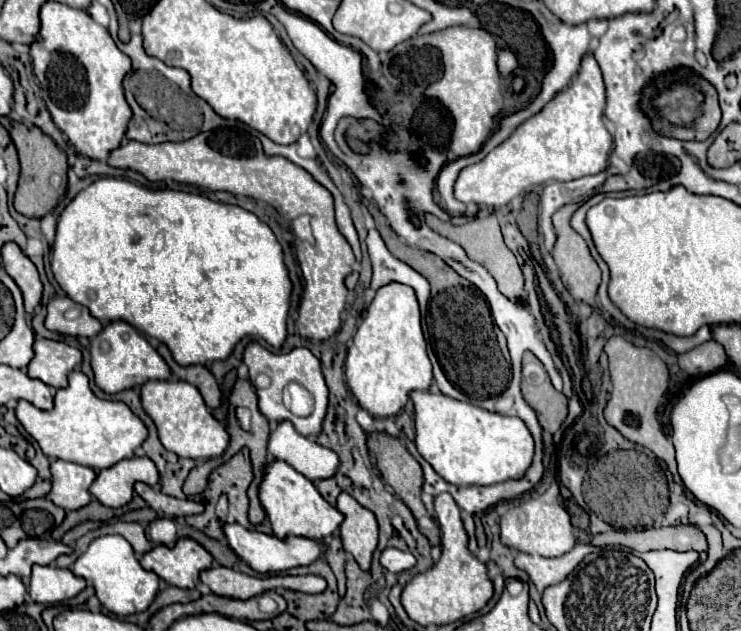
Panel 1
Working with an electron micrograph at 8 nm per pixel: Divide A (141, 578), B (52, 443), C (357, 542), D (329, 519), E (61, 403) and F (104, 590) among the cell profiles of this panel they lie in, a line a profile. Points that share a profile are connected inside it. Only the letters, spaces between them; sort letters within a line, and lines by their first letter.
A F
B E
C
D

